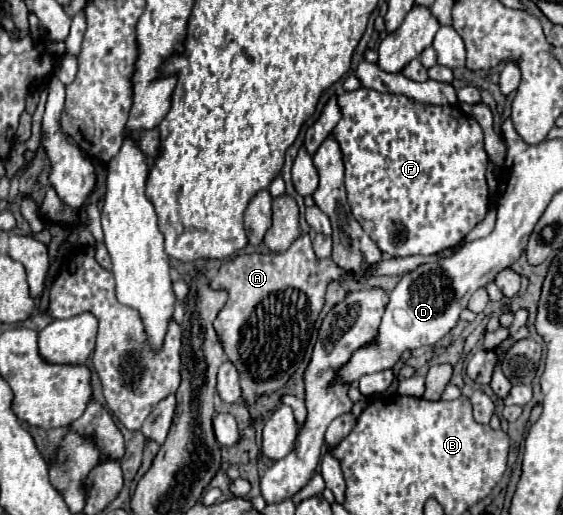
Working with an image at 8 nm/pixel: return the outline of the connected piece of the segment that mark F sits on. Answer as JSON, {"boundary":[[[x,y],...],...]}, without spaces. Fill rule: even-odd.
{"boundary":[[[359,88],[339,94],[341,120],[333,136],[337,138],[345,162],[347,200],[355,220],[379,246],[383,254],[429,256],[455,246],[471,232],[489,210],[485,170],[489,158],[483,148],[483,130],[459,106],[425,106],[405,96]]]}

